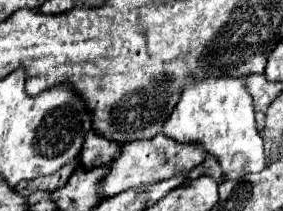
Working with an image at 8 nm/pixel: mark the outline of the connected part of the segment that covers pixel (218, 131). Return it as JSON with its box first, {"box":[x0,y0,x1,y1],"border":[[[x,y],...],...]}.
{"box":[162,79,264,181],"border":[[[188,79],[176,109],[164,123],[162,133],[178,143],[198,143],[208,155],[216,157],[226,181],[264,169],[264,141],[256,129],[252,97],[246,91],[244,79]]]}

